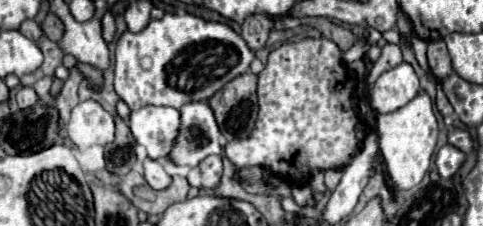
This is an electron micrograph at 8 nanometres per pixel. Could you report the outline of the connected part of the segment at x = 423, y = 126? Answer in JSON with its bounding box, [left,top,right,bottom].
[378,91,438,191]

